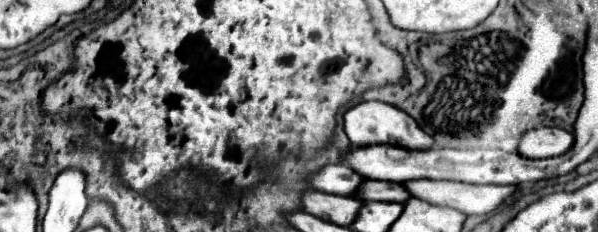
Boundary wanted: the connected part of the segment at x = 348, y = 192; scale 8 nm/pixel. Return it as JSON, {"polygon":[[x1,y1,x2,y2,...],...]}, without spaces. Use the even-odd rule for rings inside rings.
{"polygon":[[346,164,324,166,320,172,310,176,310,182,314,184,316,190,336,196,356,196,364,180,366,180,364,176,360,176]]}

